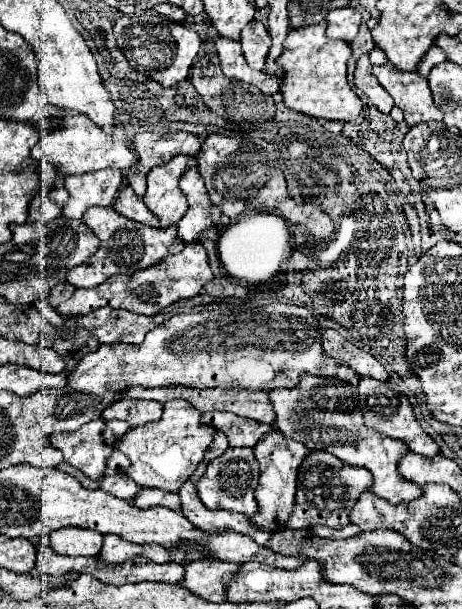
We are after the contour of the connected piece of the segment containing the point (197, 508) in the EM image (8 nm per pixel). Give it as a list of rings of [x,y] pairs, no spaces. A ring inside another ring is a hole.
[[[187,480],[181,488],[179,488],[179,496],[181,496],[181,512],[189,518],[191,524],[195,524],[201,530],[235,530],[241,534],[249,534],[257,544],[265,546],[271,540],[269,530],[259,530],[259,526],[255,526],[253,522],[249,522],[245,516],[241,514],[231,514],[231,512],[215,512],[215,510],[207,510],[203,506],[203,502],[197,496],[195,484],[191,480]]]

